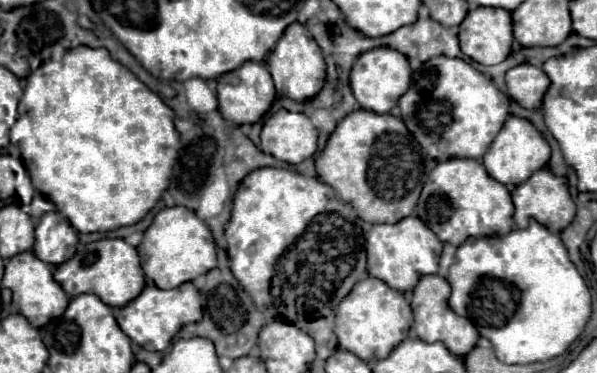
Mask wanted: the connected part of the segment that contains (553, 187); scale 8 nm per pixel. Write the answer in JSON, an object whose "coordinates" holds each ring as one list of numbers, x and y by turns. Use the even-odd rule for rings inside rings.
{"coordinates":[[548,167,540,169,528,181,524,181,522,185,518,185,512,191,512,199,514,199,514,205,516,205,514,221,516,221,518,229,526,229,528,221,536,219,538,223,546,225,546,229,550,229,554,233,560,233,562,229,566,229,572,223,572,219,576,215,576,205,574,205,572,197,570,197,568,181,564,177,554,175]]}

